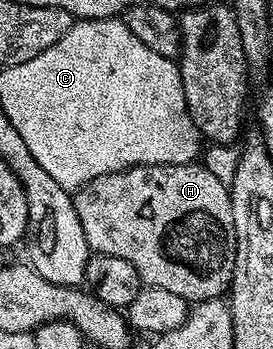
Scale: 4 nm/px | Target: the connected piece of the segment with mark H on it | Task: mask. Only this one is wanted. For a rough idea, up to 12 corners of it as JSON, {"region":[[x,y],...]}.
{"region":[[199,162],[94,177],[89,252],[193,304],[231,288],[232,192]]}

